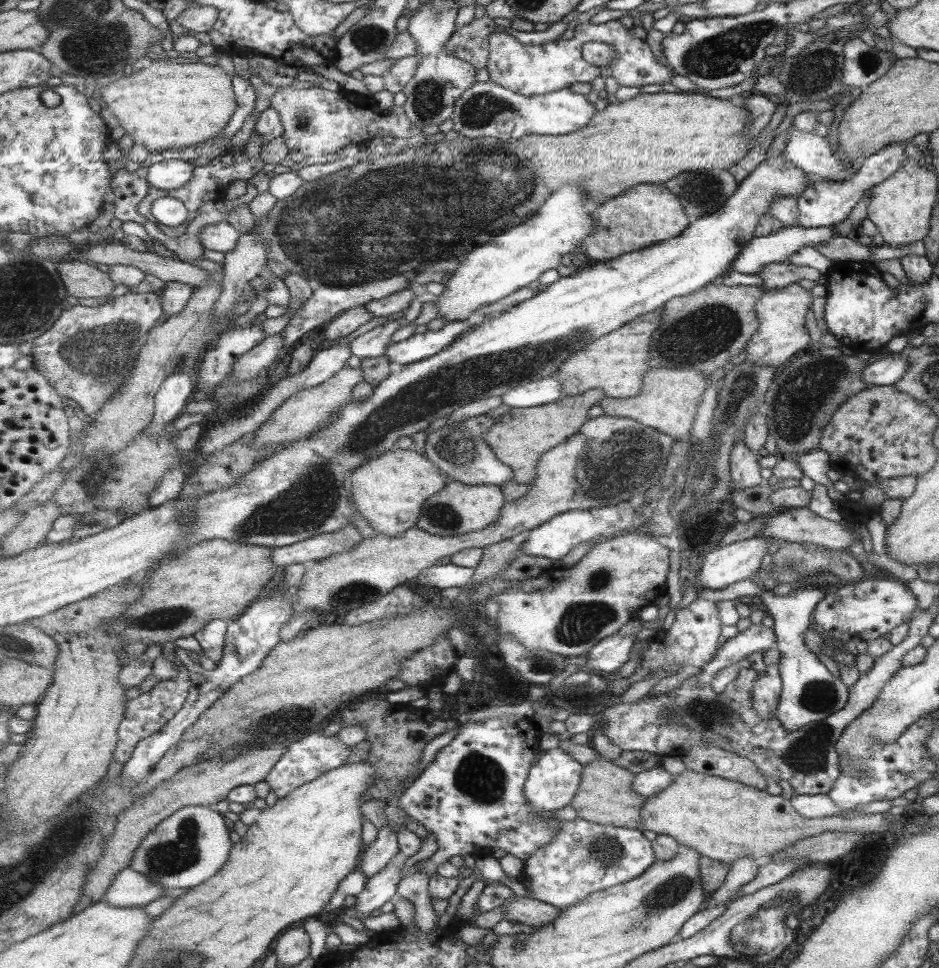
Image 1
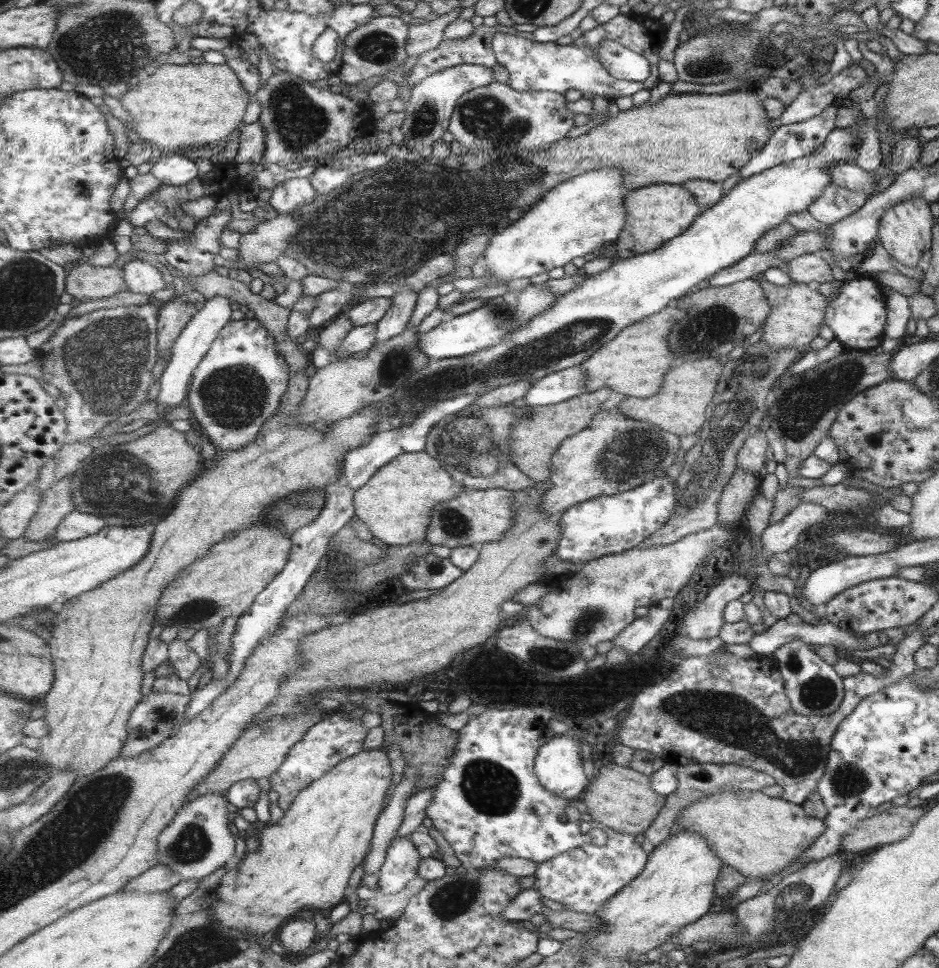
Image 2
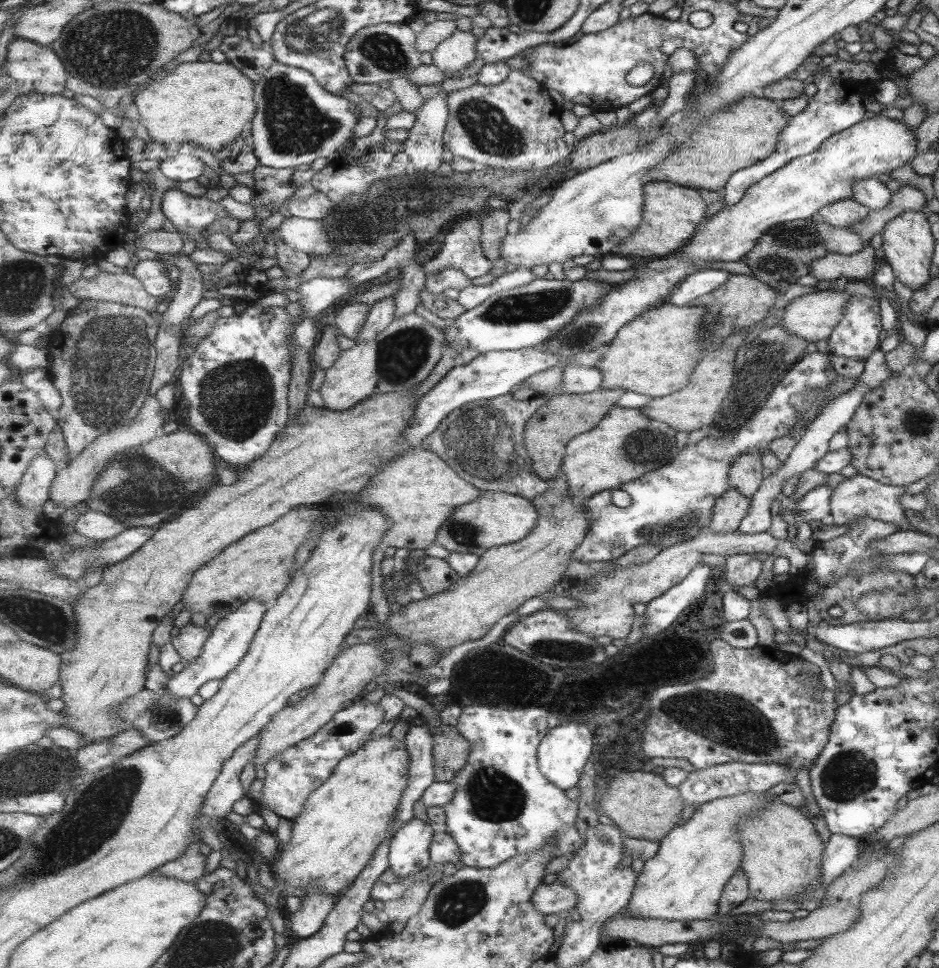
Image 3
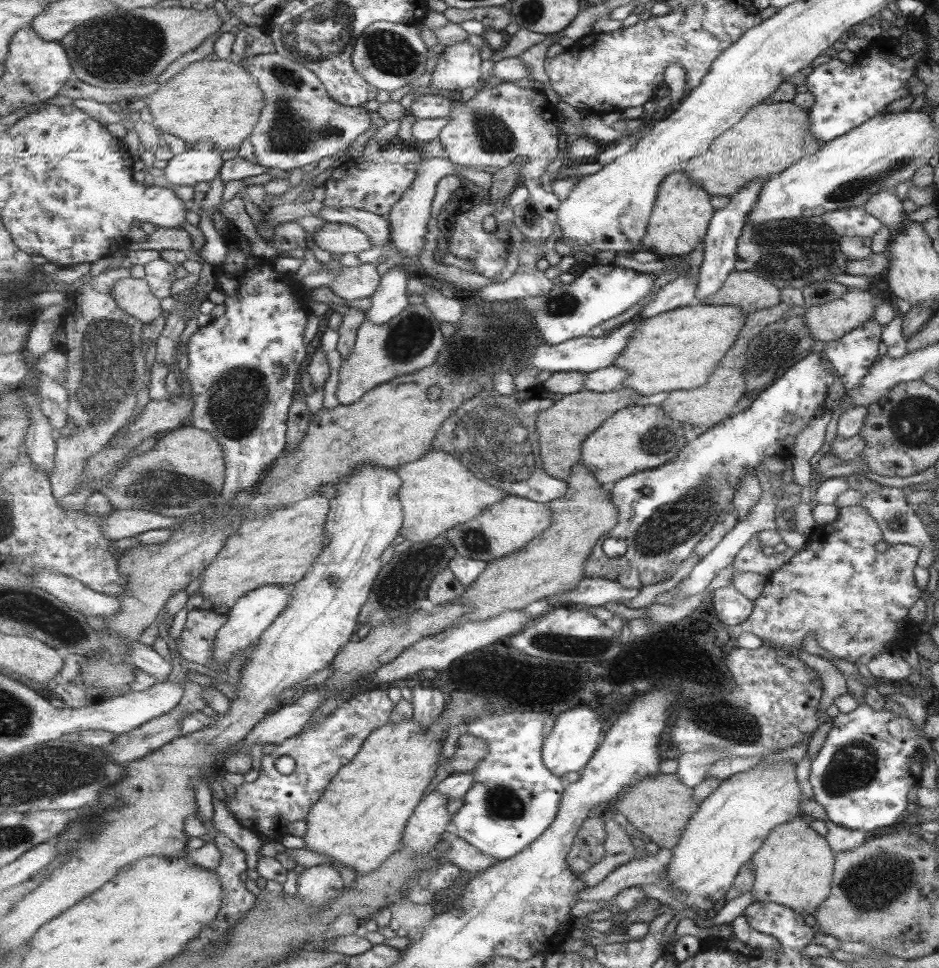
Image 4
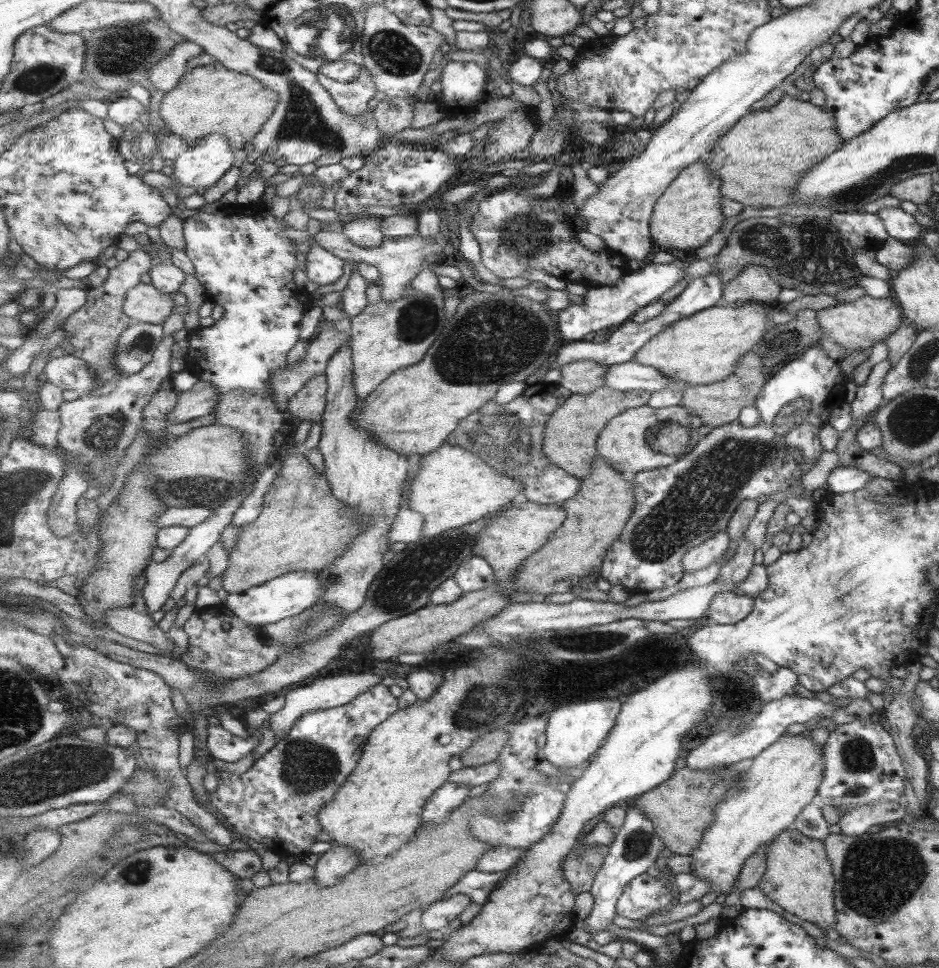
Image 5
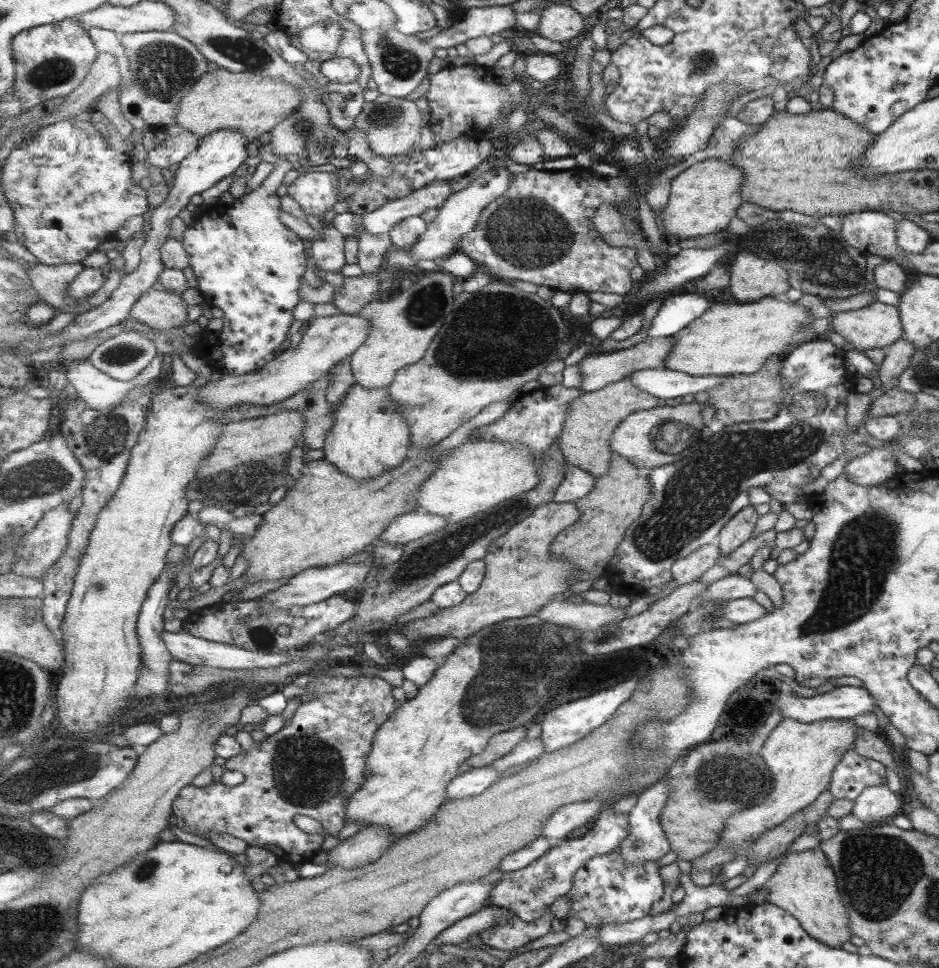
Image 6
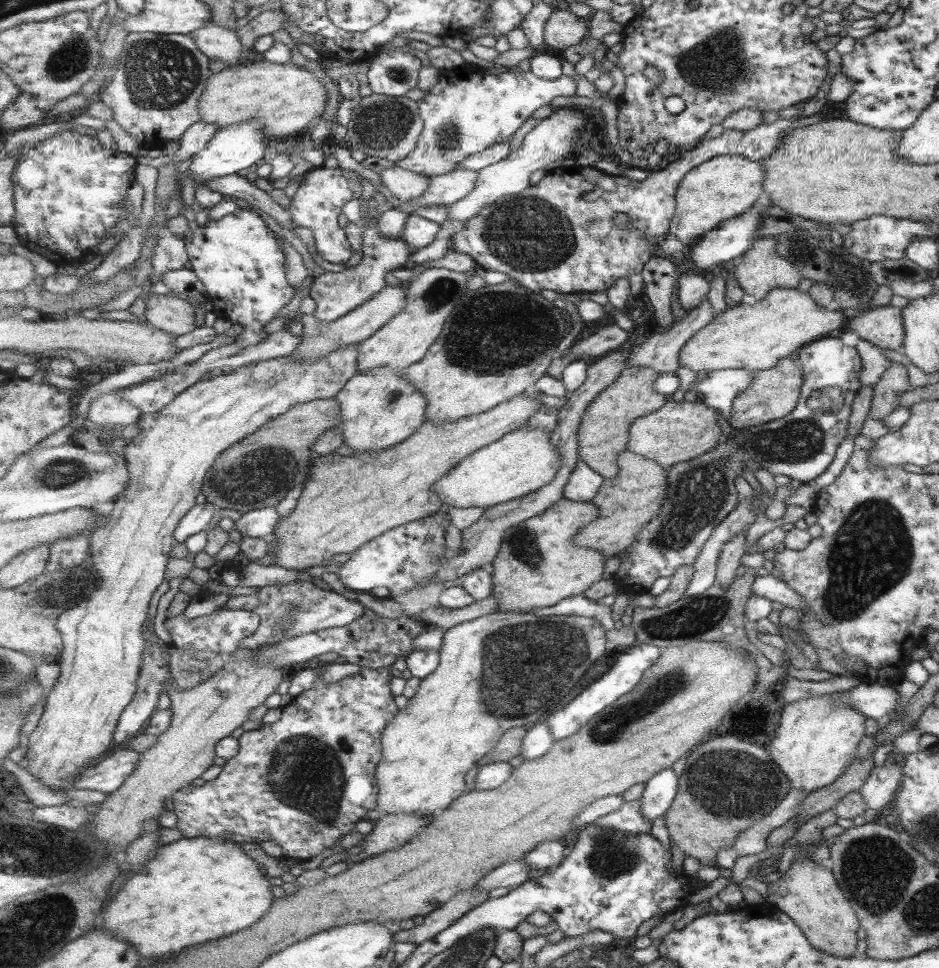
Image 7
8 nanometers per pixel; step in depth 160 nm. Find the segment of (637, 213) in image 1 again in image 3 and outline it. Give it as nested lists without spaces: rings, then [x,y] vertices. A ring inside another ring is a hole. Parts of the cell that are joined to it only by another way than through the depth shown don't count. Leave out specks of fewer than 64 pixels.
[[[647,181],[645,186],[644,220],[633,237],[624,241],[612,253],[621,256],[657,256],[665,258],[676,252],[681,252],[689,241],[697,235],[697,229],[706,222],[708,204],[701,196],[701,192],[693,188],[686,188],[671,182]]]

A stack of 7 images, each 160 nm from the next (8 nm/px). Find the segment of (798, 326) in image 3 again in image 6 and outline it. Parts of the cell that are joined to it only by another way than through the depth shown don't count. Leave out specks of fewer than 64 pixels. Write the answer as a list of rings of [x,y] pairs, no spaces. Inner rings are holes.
[[[877,301],[855,311],[835,314],[829,328],[859,352],[888,347],[904,334],[899,310]]]

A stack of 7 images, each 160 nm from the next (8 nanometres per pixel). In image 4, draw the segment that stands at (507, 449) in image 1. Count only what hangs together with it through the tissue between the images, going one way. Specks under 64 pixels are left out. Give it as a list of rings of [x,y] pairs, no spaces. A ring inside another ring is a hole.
[[[625,388],[608,393],[583,390],[577,394],[564,395],[551,408],[541,412],[538,431],[545,470],[558,479],[569,480],[574,467],[582,462],[583,445],[589,436],[616,412],[634,405],[637,396],[633,390]]]

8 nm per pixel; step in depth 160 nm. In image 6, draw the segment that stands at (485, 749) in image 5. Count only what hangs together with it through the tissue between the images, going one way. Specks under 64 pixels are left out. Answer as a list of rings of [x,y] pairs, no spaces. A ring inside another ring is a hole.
[[[518,727],[493,736],[489,746],[481,754],[472,756],[467,764],[472,768],[483,768],[493,764],[496,760],[507,756],[520,742],[528,736],[527,727]]]

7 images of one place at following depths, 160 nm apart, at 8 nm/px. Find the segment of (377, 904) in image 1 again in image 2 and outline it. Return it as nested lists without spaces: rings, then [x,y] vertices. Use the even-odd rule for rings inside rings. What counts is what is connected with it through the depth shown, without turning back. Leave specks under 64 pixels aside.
[[[412,835],[395,839],[388,850],[386,863],[380,872],[381,894],[401,892],[411,880],[419,874],[419,867],[424,862]]]

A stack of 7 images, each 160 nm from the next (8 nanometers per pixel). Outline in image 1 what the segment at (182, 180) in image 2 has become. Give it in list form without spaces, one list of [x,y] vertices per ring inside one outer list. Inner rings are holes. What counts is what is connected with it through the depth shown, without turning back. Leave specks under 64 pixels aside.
[[[165,160],[164,162],[156,162],[148,168],[147,180],[150,185],[159,188],[162,192],[177,190],[191,182],[194,170],[192,162]]]

